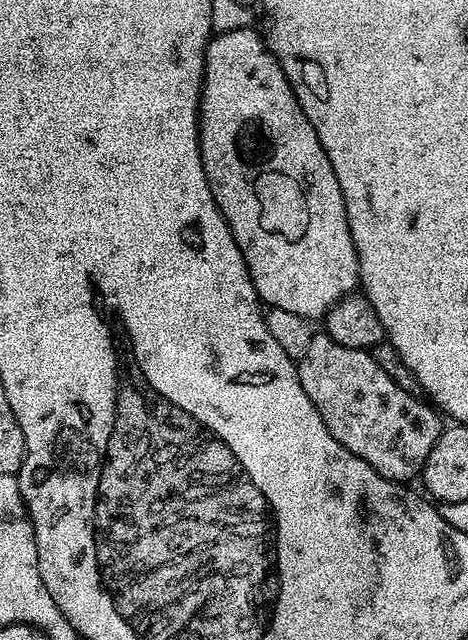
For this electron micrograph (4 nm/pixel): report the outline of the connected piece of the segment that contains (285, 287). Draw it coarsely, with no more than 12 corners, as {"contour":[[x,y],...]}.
{"contour":[[253,27],[205,50],[199,138],[266,308],[361,282],[339,177]]}

